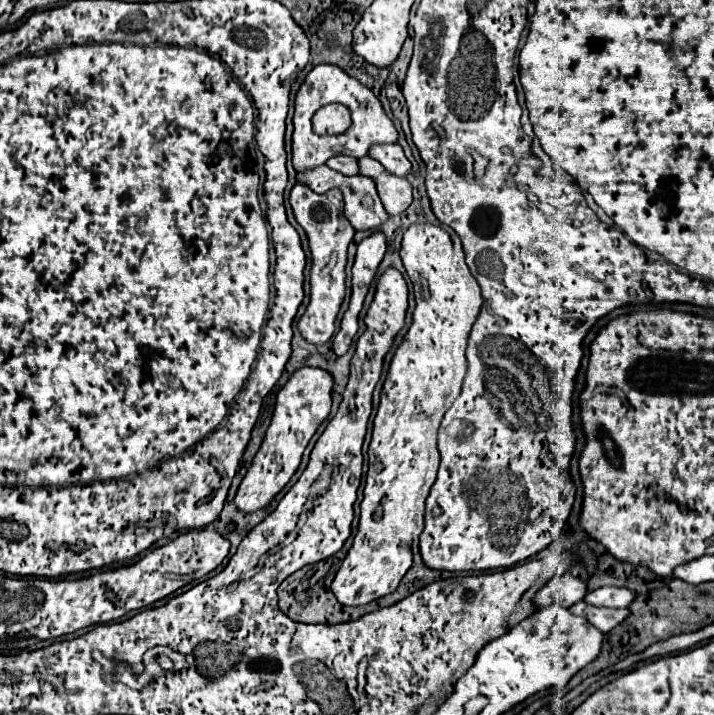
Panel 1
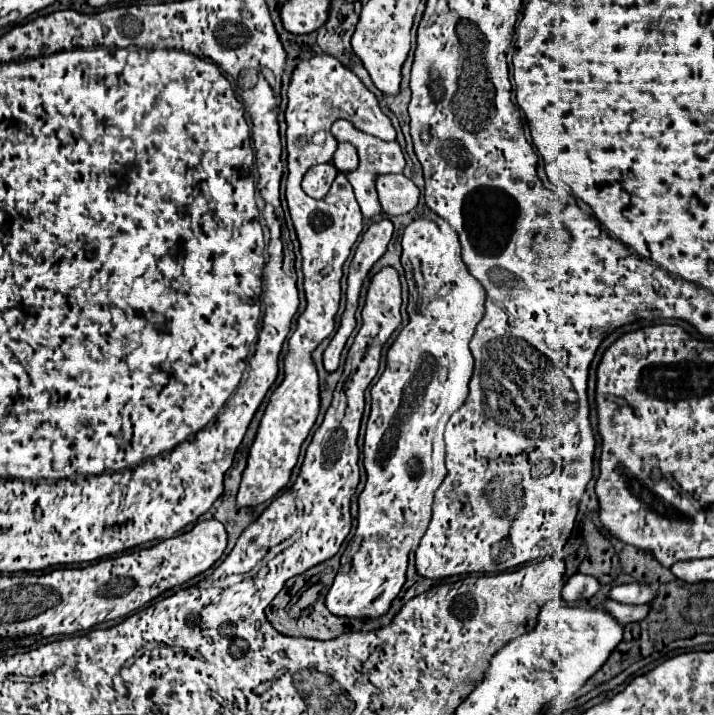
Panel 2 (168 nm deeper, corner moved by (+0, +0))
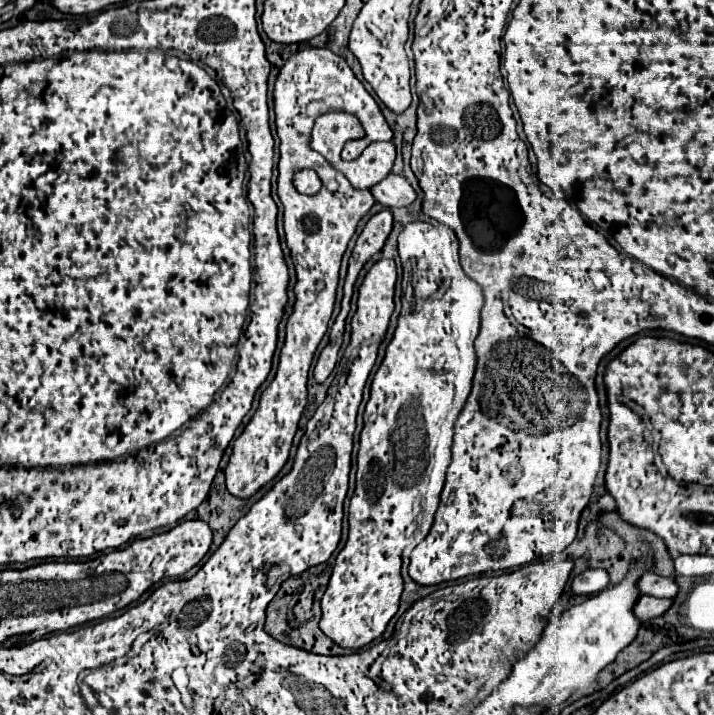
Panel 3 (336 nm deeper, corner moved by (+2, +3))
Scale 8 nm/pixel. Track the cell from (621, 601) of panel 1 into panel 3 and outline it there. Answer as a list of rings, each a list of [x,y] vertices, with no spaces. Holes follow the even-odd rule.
[[[654,572],[646,574],[638,582],[638,588],[642,590],[642,594],[656,596],[656,598],[674,598],[678,594],[678,584],[674,578],[664,578],[664,576],[658,576]]]

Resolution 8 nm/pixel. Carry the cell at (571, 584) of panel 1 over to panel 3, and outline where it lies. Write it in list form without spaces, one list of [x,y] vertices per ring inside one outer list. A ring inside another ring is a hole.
[[[588,568],[572,580],[572,590],[582,596],[592,596],[592,594],[598,594],[604,588],[608,588],[608,584],[610,584],[610,576],[606,570]]]

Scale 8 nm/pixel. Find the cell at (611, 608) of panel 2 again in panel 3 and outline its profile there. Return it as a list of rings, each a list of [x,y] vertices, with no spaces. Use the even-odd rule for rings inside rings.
[[[642,596],[634,606],[634,614],[642,622],[646,622],[646,620],[652,620],[656,616],[662,616],[670,606],[672,606],[672,600],[662,600],[662,598],[654,598],[654,596]]]

